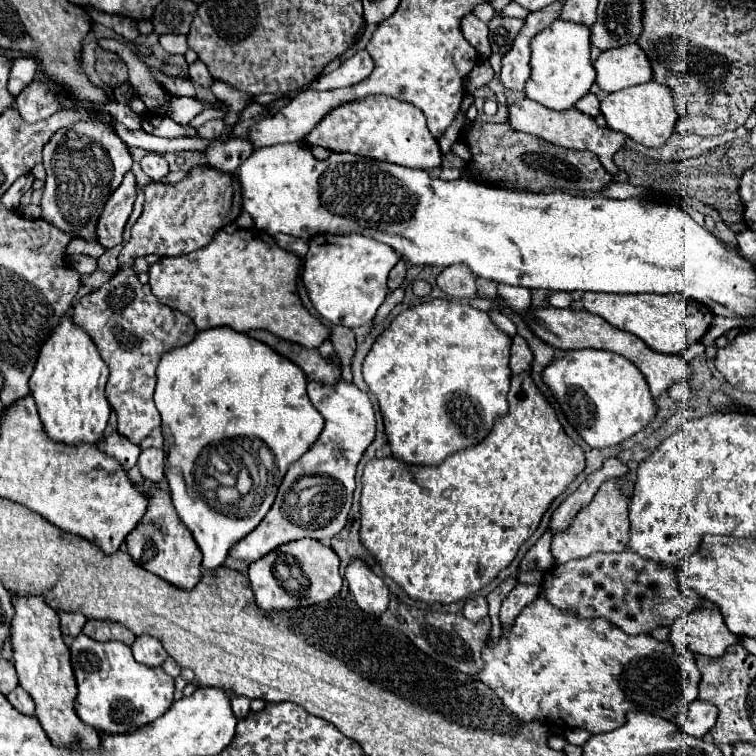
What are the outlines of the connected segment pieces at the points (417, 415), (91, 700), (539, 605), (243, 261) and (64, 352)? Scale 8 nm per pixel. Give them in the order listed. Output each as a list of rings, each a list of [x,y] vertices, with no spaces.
[[[433,299],[401,311],[375,339],[363,361],[363,377],[379,399],[393,457],[407,463],[437,465],[455,451],[477,445],[491,431],[495,417],[507,411],[509,347],[511,337],[497,329],[487,311],[473,309],[469,303]]]
[[[79,633],[71,649],[71,667],[77,679],[75,713],[83,723],[111,733],[129,733],[161,717],[173,703],[175,679],[163,667],[147,667],[133,661],[131,649],[121,641],[97,643]]]
[[[543,595],[515,617],[513,625],[501,633],[495,645],[483,645],[481,659],[483,669],[479,671],[479,679],[489,685],[521,721],[537,719],[541,723],[553,721],[567,727],[581,725],[581,729],[589,733],[605,733],[621,727],[629,711],[673,719],[683,705],[697,699],[701,679],[693,653],[685,651],[673,659],[671,643],[657,641],[651,635],[627,635],[605,619],[579,621],[573,613],[559,613],[559,609],[549,607]]]
[[[237,229],[235,233],[219,231],[217,237],[207,247],[201,247],[189,255],[179,257],[163,257],[159,263],[149,267],[149,285],[153,295],[167,307],[179,309],[187,317],[193,319],[199,331],[211,327],[231,327],[239,333],[247,333],[251,329],[267,329],[281,339],[305,345],[319,347],[325,339],[329,339],[331,331],[323,325],[313,313],[305,309],[301,299],[297,297],[297,277],[299,277],[301,259],[285,249],[281,249],[275,239],[257,229],[247,231]]]
[[[69,315],[61,317],[59,325],[41,345],[35,371],[29,379],[31,395],[37,403],[43,427],[51,439],[67,445],[77,445],[81,441],[101,441],[111,413],[111,407],[105,399],[107,377],[109,367],[101,359],[89,333],[75,325]]]

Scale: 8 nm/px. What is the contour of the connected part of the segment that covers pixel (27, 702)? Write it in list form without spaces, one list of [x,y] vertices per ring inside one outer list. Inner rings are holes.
[[[21,687],[13,689],[13,691],[7,695],[7,699],[9,699],[9,703],[11,703],[17,711],[21,711],[21,713],[25,713],[25,715],[33,715],[35,705],[33,705],[33,699],[25,693],[25,689],[21,689]]]

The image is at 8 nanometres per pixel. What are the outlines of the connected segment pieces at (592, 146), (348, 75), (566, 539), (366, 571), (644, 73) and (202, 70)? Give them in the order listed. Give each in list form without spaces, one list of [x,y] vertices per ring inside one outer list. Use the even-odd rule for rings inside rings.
[[[517,99],[513,105],[509,105],[509,125],[515,131],[525,131],[525,133],[537,135],[537,137],[541,137],[541,139],[545,139],[553,145],[559,145],[559,147],[593,151],[599,157],[599,161],[601,161],[601,165],[605,167],[607,173],[617,175],[617,171],[619,171],[613,163],[613,155],[623,147],[625,135],[617,133],[613,129],[599,127],[595,123],[595,119],[585,117],[585,113],[577,111],[575,107],[569,109],[569,111],[551,111],[551,109],[545,109],[541,103],[533,101],[533,99]]]
[[[363,49],[363,51],[357,51],[353,57],[349,57],[347,61],[343,61],[339,69],[327,73],[327,75],[319,75],[313,83],[305,85],[303,89],[325,91],[325,89],[349,87],[349,85],[355,85],[355,83],[367,79],[371,75],[371,71],[373,71],[373,59]]]
[[[619,479],[601,485],[593,501],[577,513],[577,517],[573,519],[573,525],[565,533],[561,533],[561,537],[553,537],[551,549],[553,549],[553,557],[557,557],[557,565],[577,557],[597,553],[597,551],[603,551],[603,553],[623,551],[629,543],[628,503],[629,498],[619,491]]]
[[[351,559],[345,569],[349,591],[357,605],[373,615],[381,615],[389,605],[389,589],[385,581],[371,571],[363,559]]]
[[[637,43],[601,51],[593,65],[597,69],[597,85],[607,93],[653,79],[649,59]]]
[[[195,61],[189,65],[189,77],[191,77],[191,81],[199,81],[201,85],[207,85],[207,87],[213,83],[213,77],[209,75],[205,63],[201,63],[201,61]]]

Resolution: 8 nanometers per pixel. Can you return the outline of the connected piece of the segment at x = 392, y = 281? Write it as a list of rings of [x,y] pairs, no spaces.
[[[399,261],[393,269],[391,269],[391,273],[389,273],[389,291],[395,291],[397,287],[401,287],[401,283],[403,283],[403,279],[405,279],[405,263],[403,261]]]

